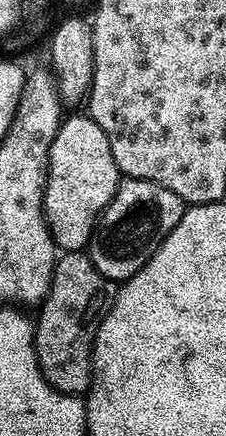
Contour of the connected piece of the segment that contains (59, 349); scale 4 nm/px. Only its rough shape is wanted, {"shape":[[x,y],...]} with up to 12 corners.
{"shape":[[55,260],[34,345],[47,383],[89,394],[112,285]]}

